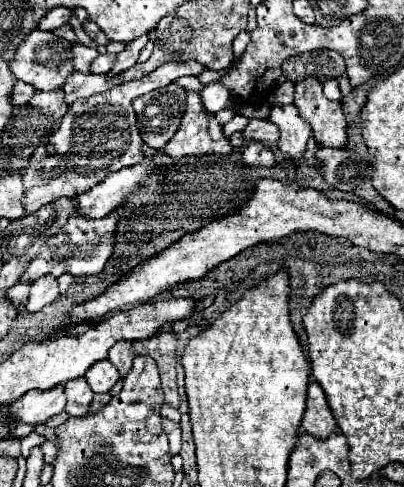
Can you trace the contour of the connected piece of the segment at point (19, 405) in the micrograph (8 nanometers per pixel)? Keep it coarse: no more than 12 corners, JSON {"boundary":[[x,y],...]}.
{"boundary":[[65,389],[29,391],[7,411],[39,425],[65,409]]}

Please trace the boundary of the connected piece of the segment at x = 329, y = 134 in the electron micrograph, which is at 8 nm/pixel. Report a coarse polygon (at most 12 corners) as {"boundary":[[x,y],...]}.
{"boundary":[[317,79],[295,83],[295,107],[321,147],[347,143],[341,103]]}

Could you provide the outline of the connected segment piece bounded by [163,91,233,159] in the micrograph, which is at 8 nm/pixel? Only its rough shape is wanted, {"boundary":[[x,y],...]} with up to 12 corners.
{"boundary":[[187,91],[179,131],[163,147],[169,159],[227,155],[229,139],[197,91]]}

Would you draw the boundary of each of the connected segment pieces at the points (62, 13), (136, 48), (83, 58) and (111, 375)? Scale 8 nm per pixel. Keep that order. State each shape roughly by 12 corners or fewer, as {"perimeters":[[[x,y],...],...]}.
{"perimeters":[[[53,9],[39,21],[41,31],[65,25],[71,9]],[[147,35],[127,43],[117,55],[113,71],[117,77],[137,63],[139,51],[149,41]],[[73,43],[73,67],[89,73],[97,49]],[[97,361],[85,373],[93,393],[107,393],[119,379],[111,361]]]}

